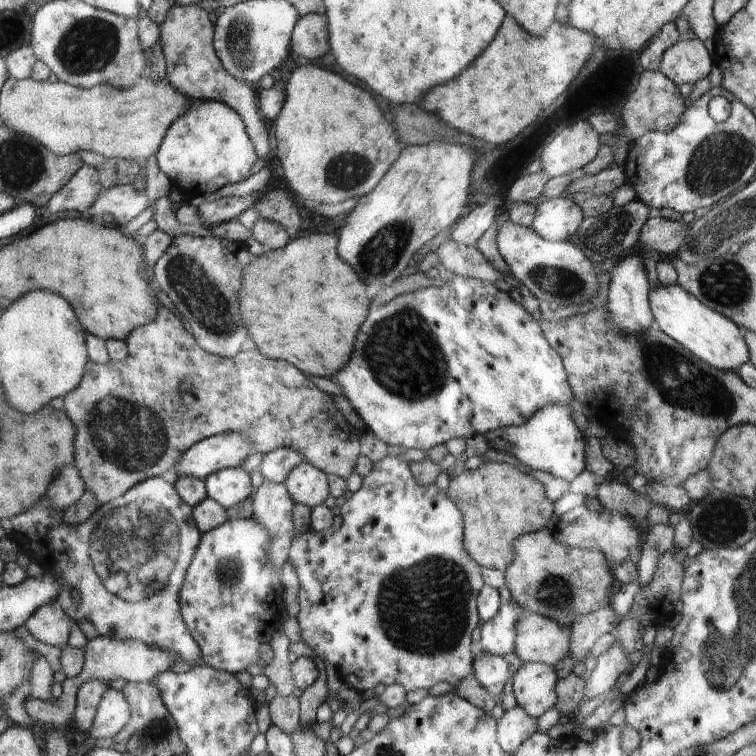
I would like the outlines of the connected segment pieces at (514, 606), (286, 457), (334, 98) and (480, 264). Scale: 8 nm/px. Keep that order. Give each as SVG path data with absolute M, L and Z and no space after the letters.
M513 599L503 601L498 612L481 626L482 638L478 642L483 651L491 655L506 656L515 651L517 625L521 617L528 614L524 608Z
M283 447L266 453L262 464L258 467L265 480L283 483L304 462L303 456L293 448Z
M304 64L300 68L296 68L288 80L288 88L286 88L286 102L284 102L284 110L280 111L280 114L276 117L274 122L274 138L276 138L276 150L278 150L277 157L279 158L280 166L284 170L282 177L289 183L288 186L297 194L298 199L303 202L319 202L324 204L336 204L346 201L348 198L358 198L358 196L364 196L368 192L372 192L376 188L376 184L380 182L380 178L386 174L386 170L396 162L398 154L400 154L400 146L398 146L398 140L394 136L394 130L392 126L384 120L382 112L378 110L372 94L368 94L366 90L350 84L348 80L344 80L342 76L330 72L330 70L324 70L324 68L318 68L314 64Z
M450 240L440 245L436 253L449 275L462 275L491 283L504 279L478 246L468 246Z

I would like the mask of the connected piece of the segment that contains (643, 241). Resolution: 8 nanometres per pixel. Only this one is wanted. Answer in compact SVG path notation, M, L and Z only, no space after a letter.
M664 217L649 218L639 232L639 246L648 254L678 252L689 236L689 225Z

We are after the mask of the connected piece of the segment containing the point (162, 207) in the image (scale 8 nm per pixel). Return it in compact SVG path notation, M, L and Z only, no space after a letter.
M169 194L161 196L155 200L152 206L154 213L151 220L154 220L160 230L170 234L172 237L180 235L196 235L197 237L212 237L213 232L208 226L202 223L195 225L183 225L177 221L175 211L172 206L174 202L170 199Z

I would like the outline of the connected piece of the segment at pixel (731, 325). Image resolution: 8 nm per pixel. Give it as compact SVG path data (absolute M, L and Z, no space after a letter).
M677 282L668 286L659 283L653 288L650 292L650 305L652 314L655 314L656 326L677 343L684 345L695 358L702 359L718 370L734 372L742 368L746 361L750 361L750 351L742 328L727 316L724 318L711 307L698 302Z

